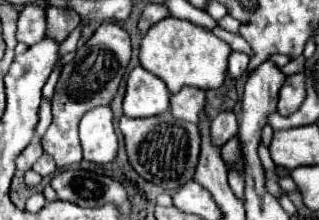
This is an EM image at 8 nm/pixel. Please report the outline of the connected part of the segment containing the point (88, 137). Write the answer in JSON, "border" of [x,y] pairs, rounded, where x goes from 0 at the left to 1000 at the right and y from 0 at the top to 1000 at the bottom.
{"border":[[[342,486],[273,505],[248,559],[248,632],[260,723],[292,741],[348,741],[367,705],[367,614],[354,586],[354,514]]]}

